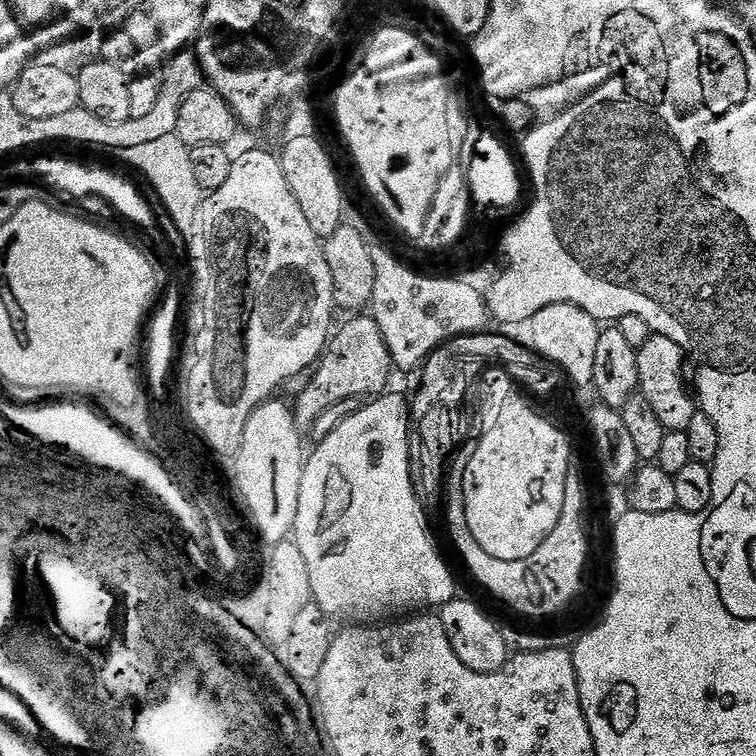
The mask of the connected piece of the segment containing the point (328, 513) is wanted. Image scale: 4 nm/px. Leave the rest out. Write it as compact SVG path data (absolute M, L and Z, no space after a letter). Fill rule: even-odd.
M381 395L365 403L368 404L365 408L360 408L353 416L346 417L313 452L311 450L304 466L301 497L298 498L294 542L298 550L302 550L302 558L306 558L306 570L310 570L312 599L329 617L345 616L348 622L388 622L393 618L415 613L417 610L439 609L449 604L457 595L456 580L452 577L447 562L440 557L435 542L432 541L432 532L428 529L429 513L418 495L418 488L414 483L414 472L412 476L412 452L408 449L408 404L400 396L388 395Z

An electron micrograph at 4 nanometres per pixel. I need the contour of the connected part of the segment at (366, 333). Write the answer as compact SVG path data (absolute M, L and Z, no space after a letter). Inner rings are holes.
M360 314L357 315L355 318L349 319L352 320L349 322L349 324L344 324L341 326L339 325L338 331L329 339L328 341L328 347L322 357L322 359L315 365L314 371L311 373L312 381L309 382L308 385L305 386L304 389L300 392L300 397L297 398L296 404L294 403L294 413L296 417L296 422L300 426L305 426L305 424L312 424L315 422L316 419L319 418L319 416L324 416L327 414L328 411L331 410L331 408L336 408L339 406L339 404L344 404L347 402L347 400L356 400L359 398L359 396L368 396L364 398L376 398L381 395L385 391L384 388L388 384L388 379L391 378L392 374L394 375L394 367L392 362L392 356L390 350L387 348L387 342L386 338L383 337L382 330L378 326L378 322L373 320L373 317L368 314Z

